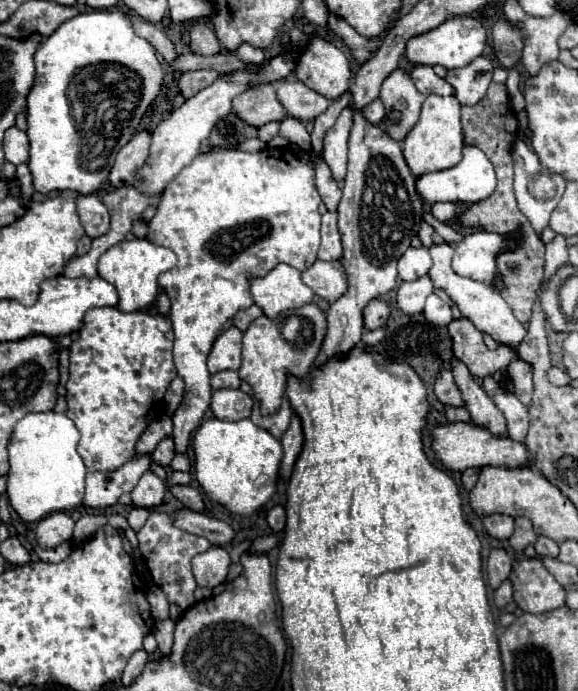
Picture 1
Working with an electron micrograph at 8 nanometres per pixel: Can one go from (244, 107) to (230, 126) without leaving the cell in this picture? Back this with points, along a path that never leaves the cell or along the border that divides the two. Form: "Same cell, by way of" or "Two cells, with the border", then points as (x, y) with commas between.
Two cells, with the border (232, 112), (236, 113), (242, 120), (244, 120), (244, 122), (246, 122), (246, 124), (259, 128)

